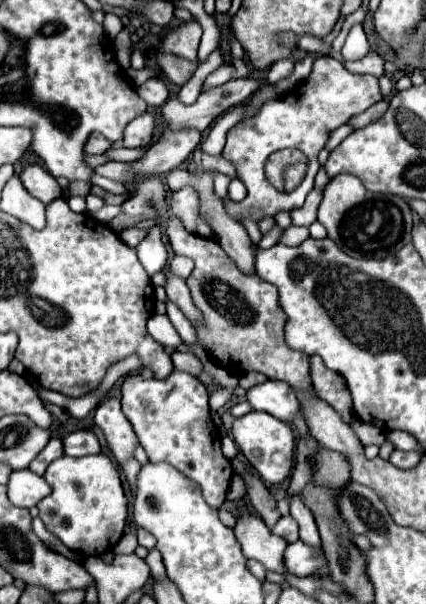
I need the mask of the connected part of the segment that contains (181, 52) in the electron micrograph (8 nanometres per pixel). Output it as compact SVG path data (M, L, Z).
M193 21L189 25L181 25L165 37L161 49L163 49L163 53L177 55L177 57L183 57L187 61L199 63L197 61L197 47L199 47L201 33L203 31L201 31L201 25L197 25L197 21Z

